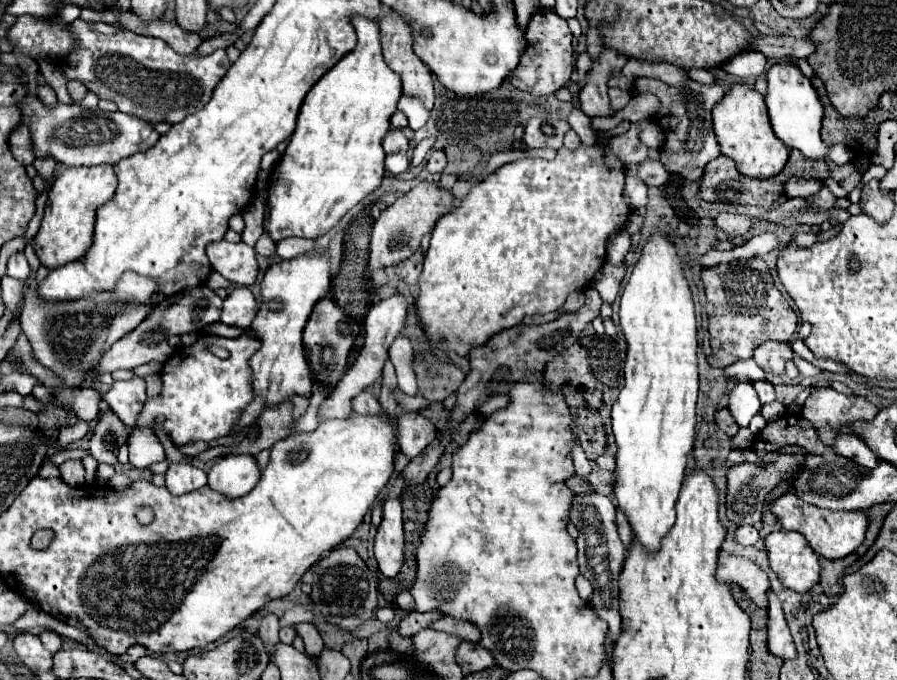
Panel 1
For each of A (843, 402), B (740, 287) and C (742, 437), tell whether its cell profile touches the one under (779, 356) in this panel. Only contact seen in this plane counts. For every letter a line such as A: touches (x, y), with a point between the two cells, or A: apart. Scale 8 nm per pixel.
A: apart
B: touches (765, 342)
C: apart

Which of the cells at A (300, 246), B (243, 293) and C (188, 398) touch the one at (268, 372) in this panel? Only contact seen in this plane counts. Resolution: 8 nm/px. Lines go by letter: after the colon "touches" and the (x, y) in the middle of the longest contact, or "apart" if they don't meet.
A: touches (296, 256)
B: touches (255, 315)
C: touches (249, 361)

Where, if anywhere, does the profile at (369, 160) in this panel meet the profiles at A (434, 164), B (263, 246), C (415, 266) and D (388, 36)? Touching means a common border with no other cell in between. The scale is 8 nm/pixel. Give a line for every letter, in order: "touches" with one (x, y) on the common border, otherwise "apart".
A: apart
B: touches (270, 237)
C: apart
D: touches (386, 62)

